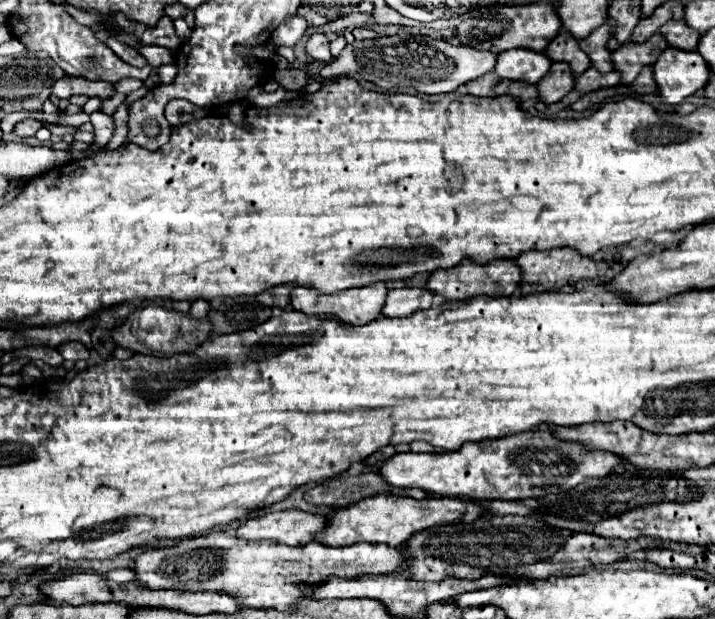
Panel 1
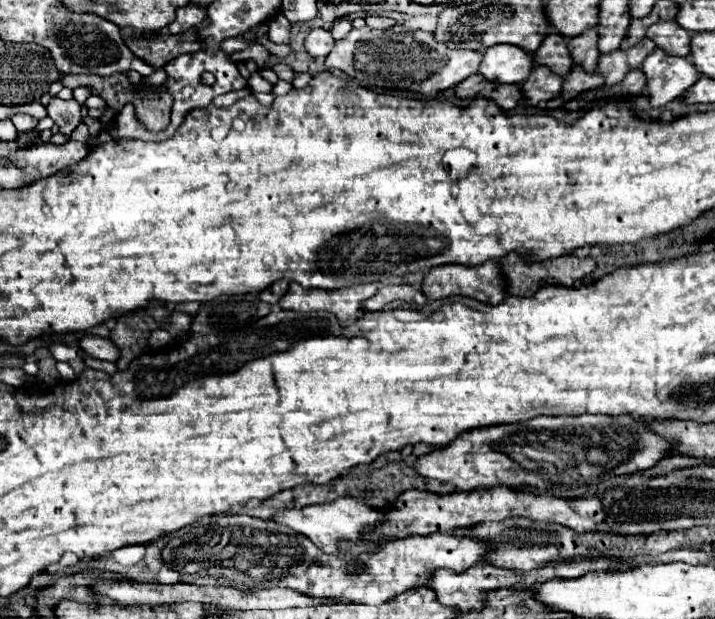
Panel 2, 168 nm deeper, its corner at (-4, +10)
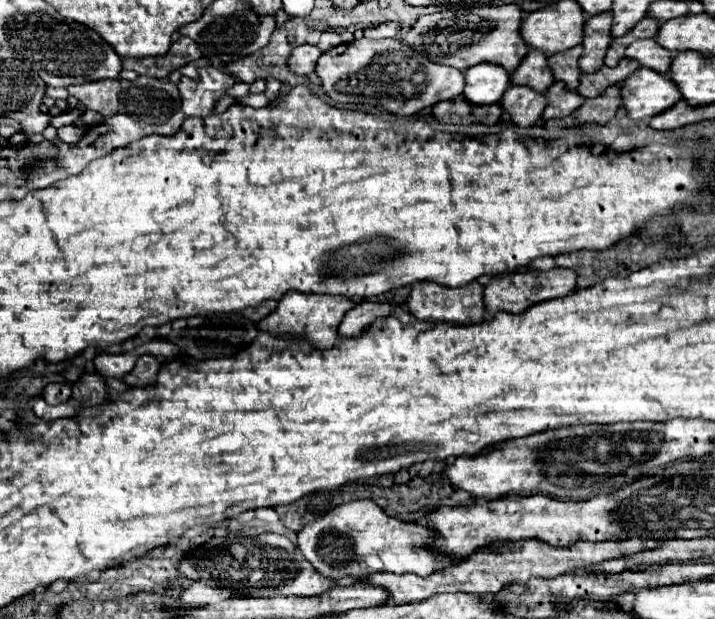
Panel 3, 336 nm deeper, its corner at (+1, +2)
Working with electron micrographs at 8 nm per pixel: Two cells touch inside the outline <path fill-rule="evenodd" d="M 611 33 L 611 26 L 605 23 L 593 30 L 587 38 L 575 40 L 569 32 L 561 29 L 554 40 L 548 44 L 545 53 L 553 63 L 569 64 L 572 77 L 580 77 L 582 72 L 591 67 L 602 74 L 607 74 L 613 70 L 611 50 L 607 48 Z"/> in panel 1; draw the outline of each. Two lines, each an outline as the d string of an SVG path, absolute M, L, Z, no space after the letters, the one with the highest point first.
M609 23L599 26L593 30L587 38L578 41L580 49L588 55L591 67L602 74L613 70L611 64L611 50L607 48L607 42L611 38L612 29Z
M561 29L545 51L553 63L566 62L569 64L572 77L580 77L582 72L591 68L591 60L580 49L578 41L574 39L574 36L569 35L569 32Z

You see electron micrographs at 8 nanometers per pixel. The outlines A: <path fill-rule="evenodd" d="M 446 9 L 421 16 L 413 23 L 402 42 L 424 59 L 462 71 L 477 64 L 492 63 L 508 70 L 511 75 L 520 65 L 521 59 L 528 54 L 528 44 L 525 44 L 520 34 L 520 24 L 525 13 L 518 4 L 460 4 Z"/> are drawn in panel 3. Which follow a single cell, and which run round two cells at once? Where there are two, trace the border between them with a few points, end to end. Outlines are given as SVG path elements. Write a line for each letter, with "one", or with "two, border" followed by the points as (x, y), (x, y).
A: one

